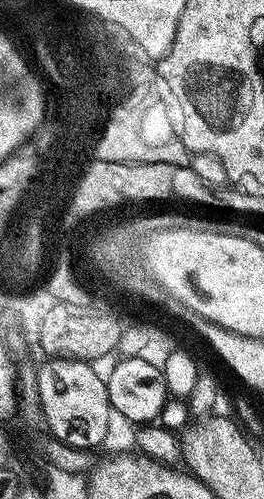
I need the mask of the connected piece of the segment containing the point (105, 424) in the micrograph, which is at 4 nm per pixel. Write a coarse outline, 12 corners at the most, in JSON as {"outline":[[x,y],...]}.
{"outline":[[50,357],[40,417],[63,444],[109,434],[109,388],[80,358]]}

